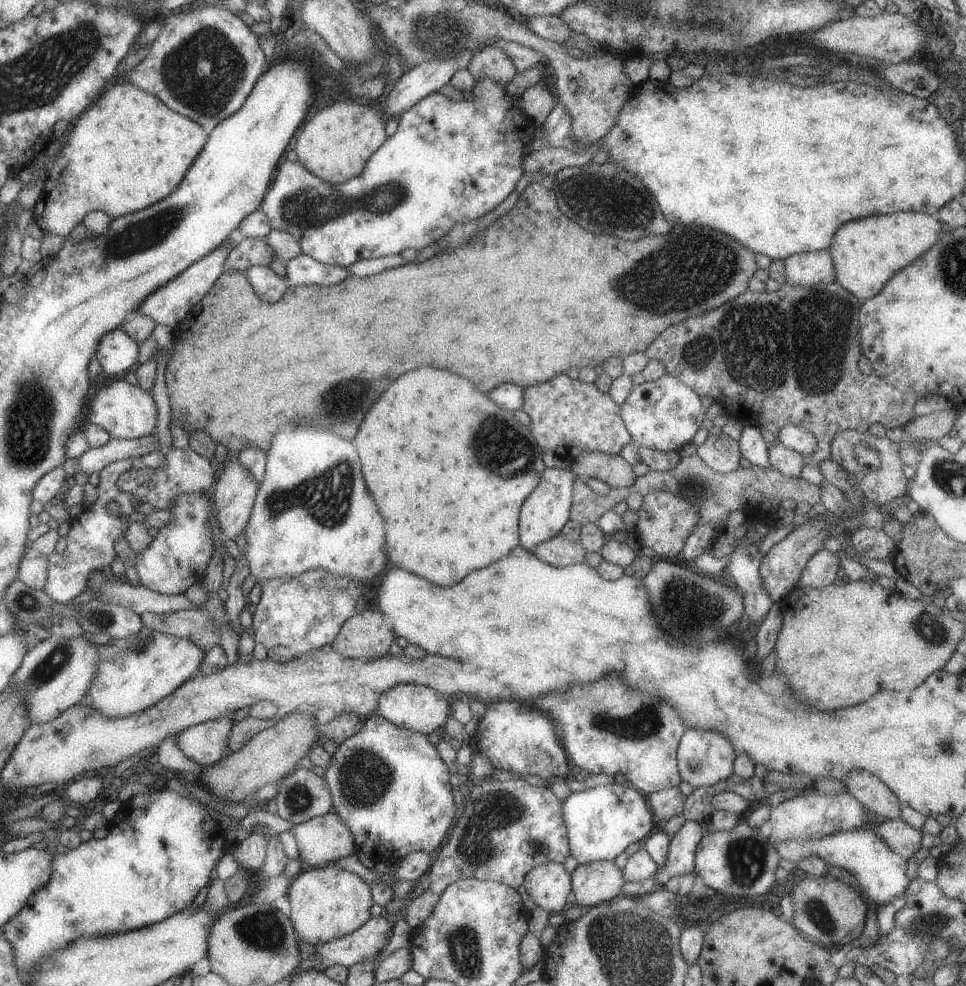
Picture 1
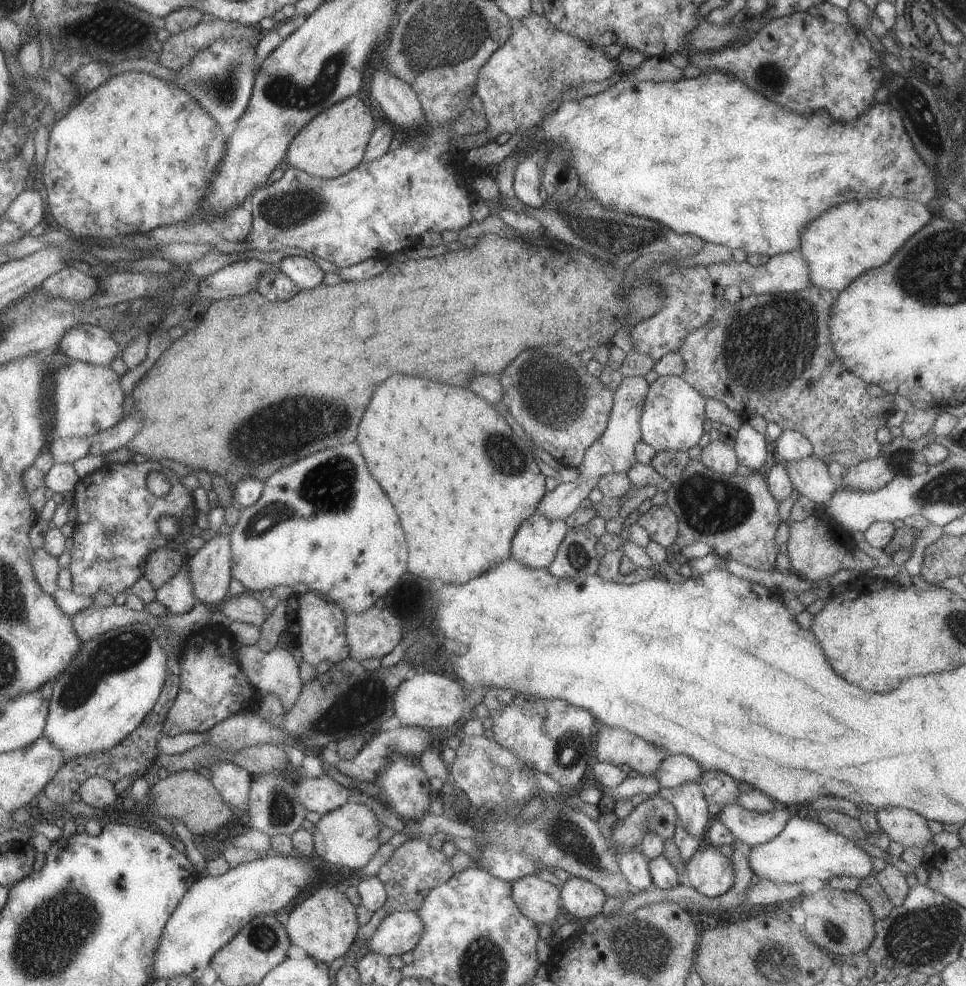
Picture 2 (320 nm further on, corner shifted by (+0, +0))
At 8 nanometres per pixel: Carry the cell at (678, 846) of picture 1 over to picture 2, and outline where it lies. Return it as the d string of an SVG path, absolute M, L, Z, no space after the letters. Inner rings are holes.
M689 781L672 789L660 788L655 795L672 804L685 830L701 840L712 817L707 815L708 804L698 783Z

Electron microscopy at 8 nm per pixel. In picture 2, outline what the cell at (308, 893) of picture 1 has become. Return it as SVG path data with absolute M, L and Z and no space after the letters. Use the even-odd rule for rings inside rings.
M318 884L316 890L313 890L305 900L301 900L289 913L285 928L291 943L305 950L313 960L329 965L333 960L337 960L349 952L359 926L355 919L355 907L345 897L343 889L336 885Z

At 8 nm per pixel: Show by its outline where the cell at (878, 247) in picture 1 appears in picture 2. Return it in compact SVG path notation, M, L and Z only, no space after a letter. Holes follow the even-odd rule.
M895 197L851 200L845 204L830 206L825 212L818 214L811 222L808 222L808 225L801 229L797 251L807 263L811 285L829 292L835 290L840 293L857 275L887 262L893 251L901 246L901 242L905 242L905 238L917 232L930 219L929 210L919 201L907 202L907 200L897 200Z

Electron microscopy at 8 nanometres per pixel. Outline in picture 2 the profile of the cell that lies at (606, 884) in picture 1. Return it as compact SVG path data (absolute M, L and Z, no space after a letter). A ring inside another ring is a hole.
M569 877L559 885L562 907L577 918L589 921L602 912L606 896L604 892L585 879Z

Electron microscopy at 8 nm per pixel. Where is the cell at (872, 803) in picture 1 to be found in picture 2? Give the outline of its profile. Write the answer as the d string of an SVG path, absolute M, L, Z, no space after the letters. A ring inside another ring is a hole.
M883 807L877 809L873 815L877 819L880 830L904 848L916 846L922 850L932 840L926 820L912 810Z

